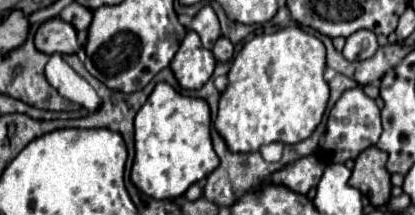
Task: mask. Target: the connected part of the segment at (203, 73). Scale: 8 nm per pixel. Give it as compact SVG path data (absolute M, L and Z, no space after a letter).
M189 30L175 58L171 60L171 70L185 90L199 90L213 74L217 60L215 56L201 46L201 38L197 32Z

